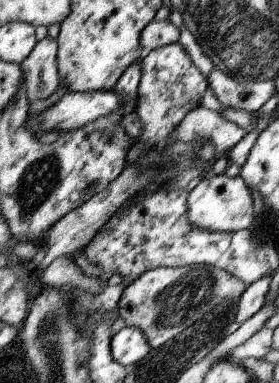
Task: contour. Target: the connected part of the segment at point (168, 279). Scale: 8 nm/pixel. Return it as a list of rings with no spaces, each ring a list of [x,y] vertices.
[[[196,264],[186,267],[157,267],[146,271],[126,287],[119,299],[119,315],[126,327],[138,327],[151,348],[159,348],[168,339],[200,321],[219,305],[236,303],[247,285],[225,269]]]

